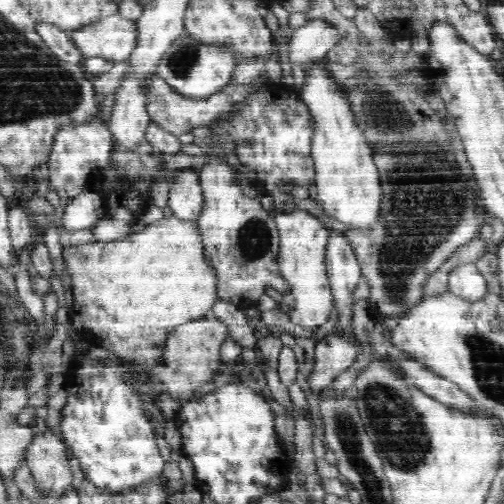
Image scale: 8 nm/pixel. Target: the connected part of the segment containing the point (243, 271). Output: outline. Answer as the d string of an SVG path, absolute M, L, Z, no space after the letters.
M208 156L203 165L197 170L204 193L204 206L197 223L203 256L214 272L216 295L244 311L256 306L266 288L274 288L279 294L288 293L289 284L277 266L280 238L275 217L262 208L260 199L244 195L235 169L226 161Z

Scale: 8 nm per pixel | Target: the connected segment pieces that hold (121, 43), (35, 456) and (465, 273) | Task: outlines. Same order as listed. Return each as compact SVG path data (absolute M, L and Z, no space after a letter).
M119 12L110 16L100 17L97 21L91 22L84 27L79 27L69 33L84 58L100 56L116 64L130 59L131 52L135 50L136 46L135 22L122 17Z
M48 428L35 435L25 451L24 462L45 496L58 500L72 485L69 459L70 454L62 438Z
M462 263L449 272L449 291L468 301L480 300L487 293L485 278L474 263Z

